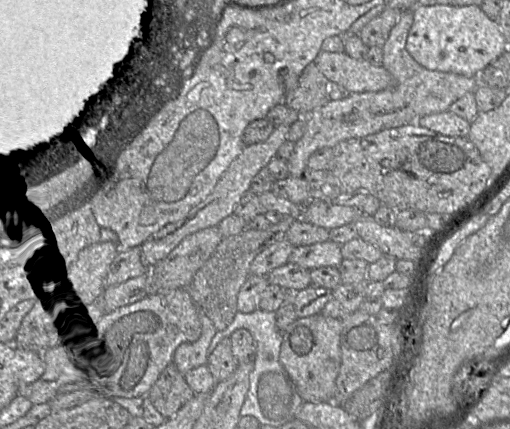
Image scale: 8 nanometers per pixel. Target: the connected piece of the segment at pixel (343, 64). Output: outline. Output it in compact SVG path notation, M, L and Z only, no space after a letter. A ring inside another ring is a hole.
M321 51L315 63L330 83L339 84L350 93L377 92L395 84L393 76L382 65L375 66L365 59L352 58L345 52Z

